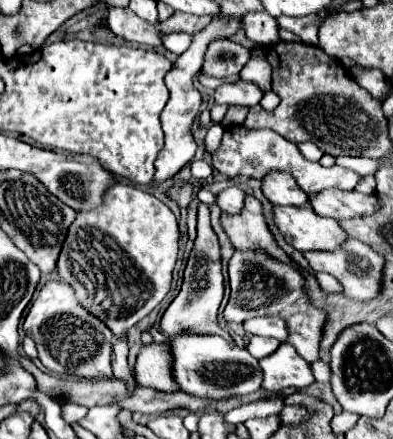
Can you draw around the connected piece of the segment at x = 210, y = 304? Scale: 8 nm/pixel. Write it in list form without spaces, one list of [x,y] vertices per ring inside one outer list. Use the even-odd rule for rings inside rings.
[[[205,203],[199,205],[197,211],[197,239],[193,243],[193,249],[187,257],[183,285],[177,297],[171,301],[171,305],[165,309],[161,317],[161,331],[169,337],[173,335],[219,335],[229,345],[235,341],[227,331],[223,331],[217,325],[217,309],[223,299],[223,273],[221,273],[221,255],[219,255],[219,241],[209,225],[209,207]]]

